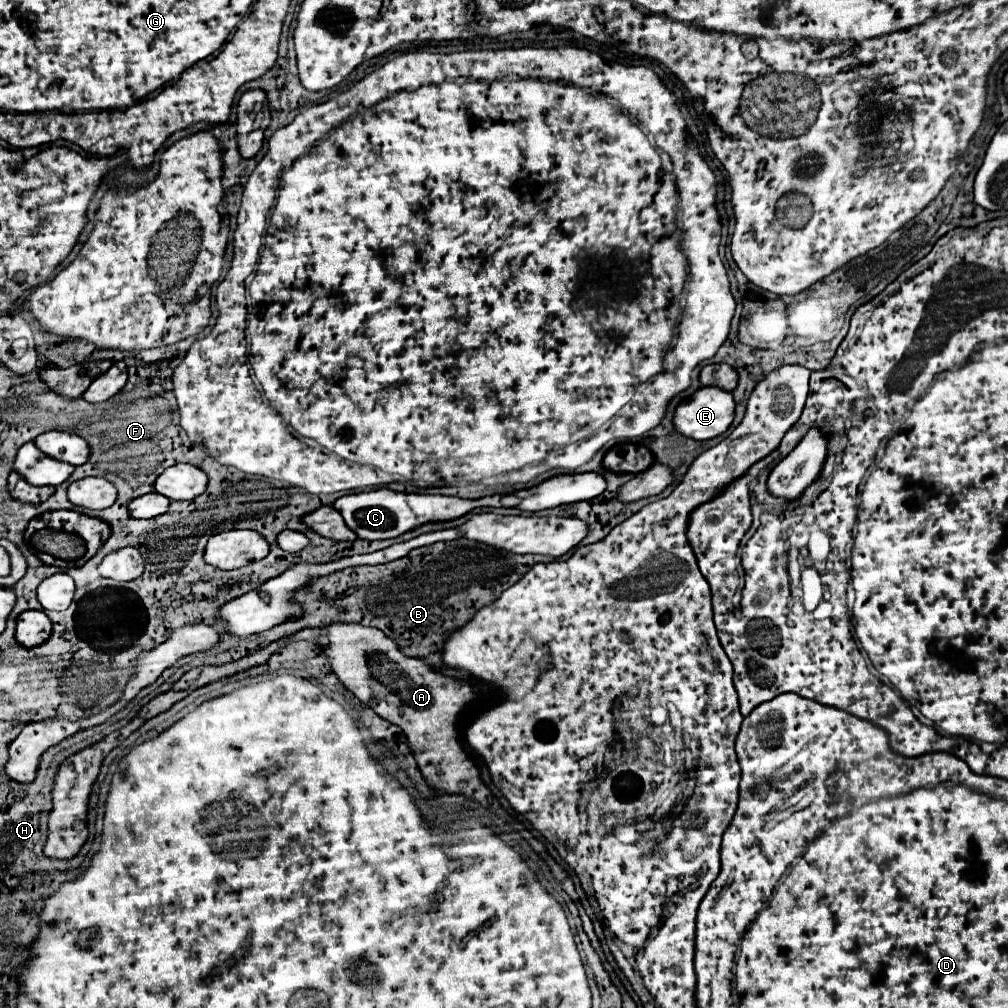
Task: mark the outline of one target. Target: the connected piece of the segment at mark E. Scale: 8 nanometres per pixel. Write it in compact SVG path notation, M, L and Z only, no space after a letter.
M716 386L700 388L694 398L676 408L674 426L688 438L710 440L730 428L734 410L736 402L732 398L732 392L724 392Z

